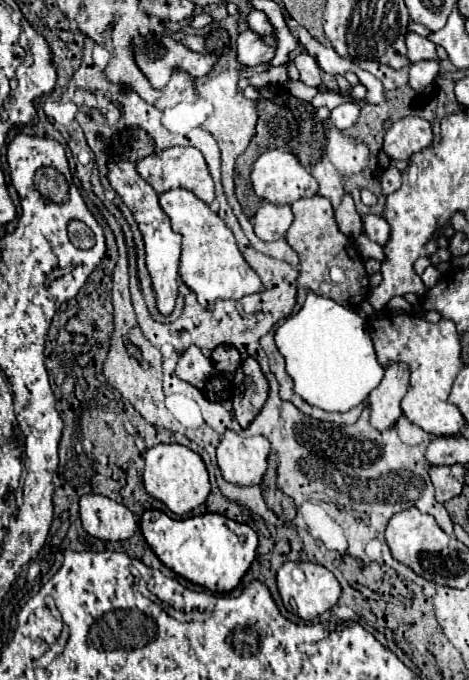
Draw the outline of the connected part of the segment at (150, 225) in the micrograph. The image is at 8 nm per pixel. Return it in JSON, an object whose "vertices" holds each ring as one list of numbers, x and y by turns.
{"vertices":[[122,160,122,162,108,164,108,180,110,180,110,186,116,190,116,194,122,198,122,202,132,210,138,222,138,228,142,232,144,246,146,246,146,268,152,278,156,308,160,314,168,316,174,310,176,296,178,296,178,262,180,262,182,236,174,234,174,230,170,228,170,218,164,214,164,210,158,204,158,194,154,192,154,188,150,188,150,184,146,184,138,176,132,162]]}

